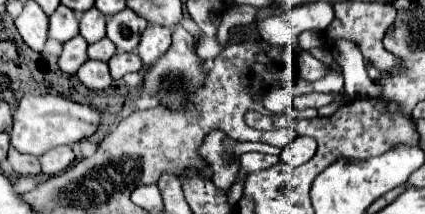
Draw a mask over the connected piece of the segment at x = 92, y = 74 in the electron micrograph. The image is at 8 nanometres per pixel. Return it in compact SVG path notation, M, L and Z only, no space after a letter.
M85 61L77 71L79 81L89 89L107 89L111 85L111 75L107 69L107 63L103 61Z

